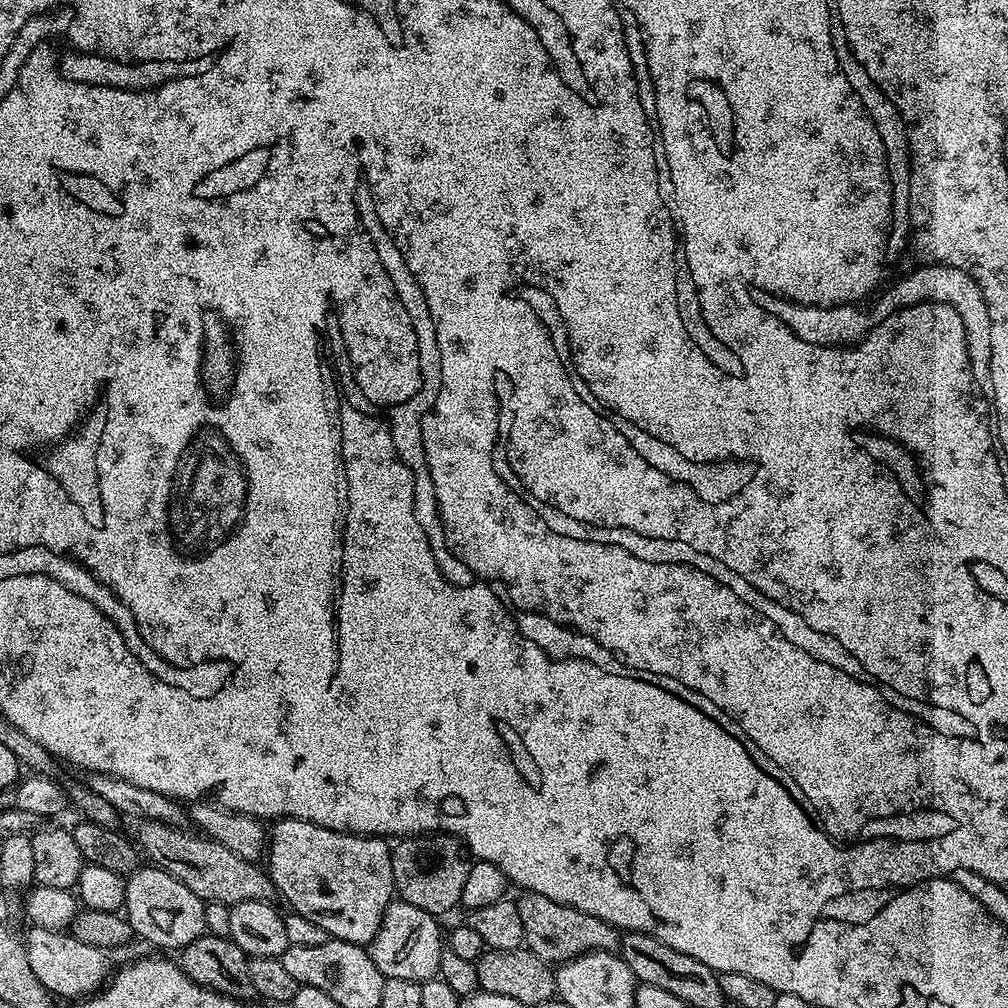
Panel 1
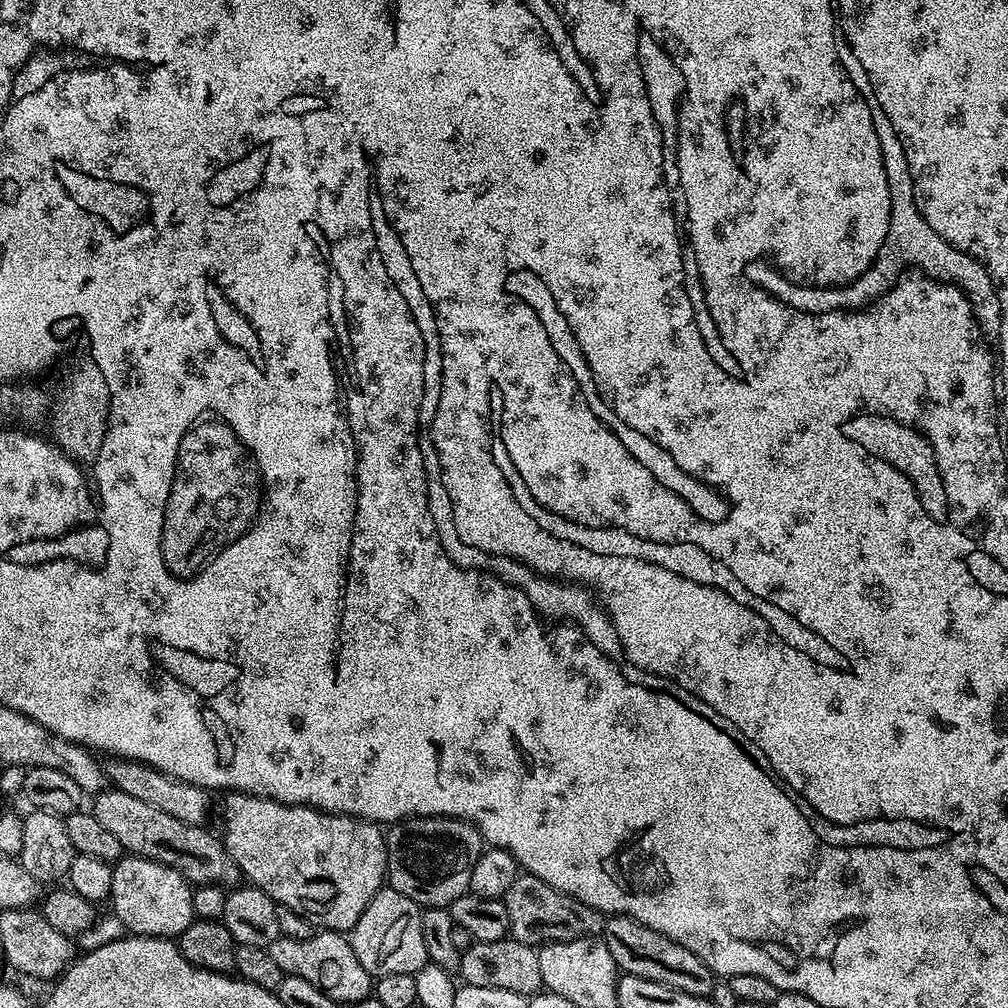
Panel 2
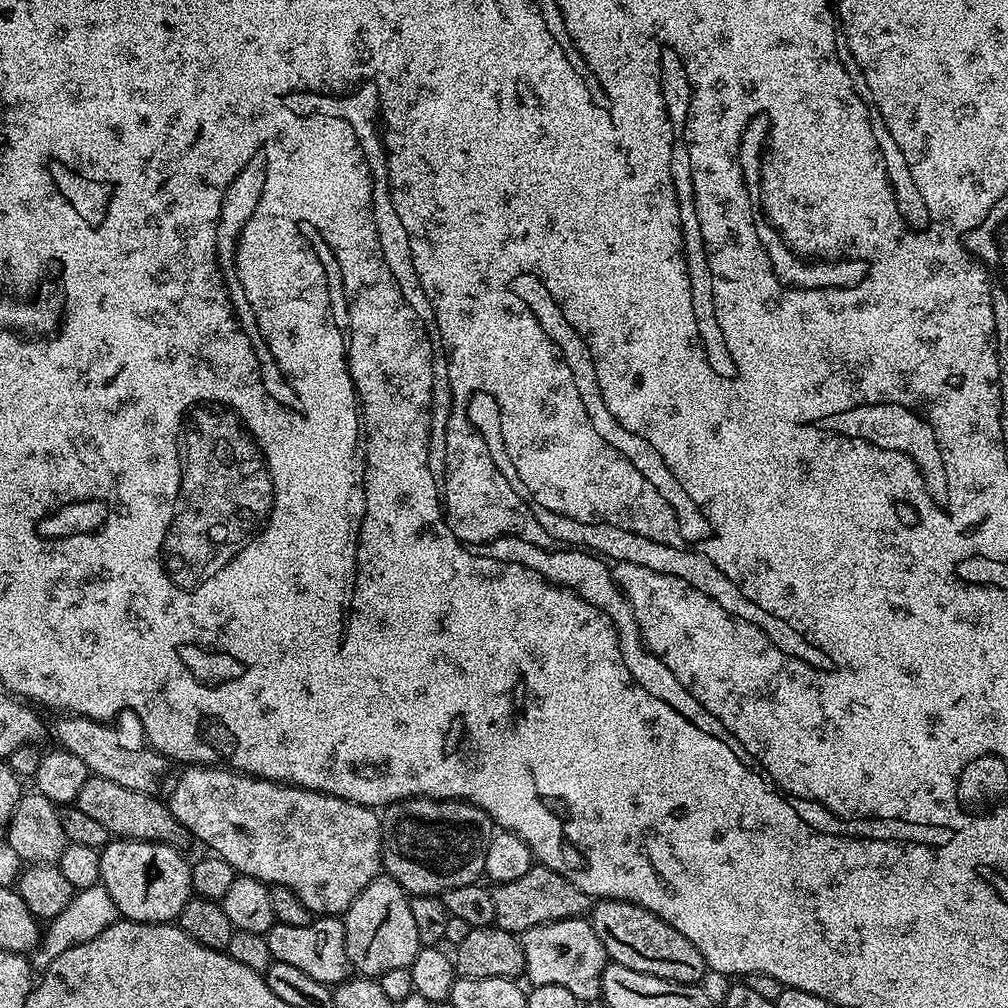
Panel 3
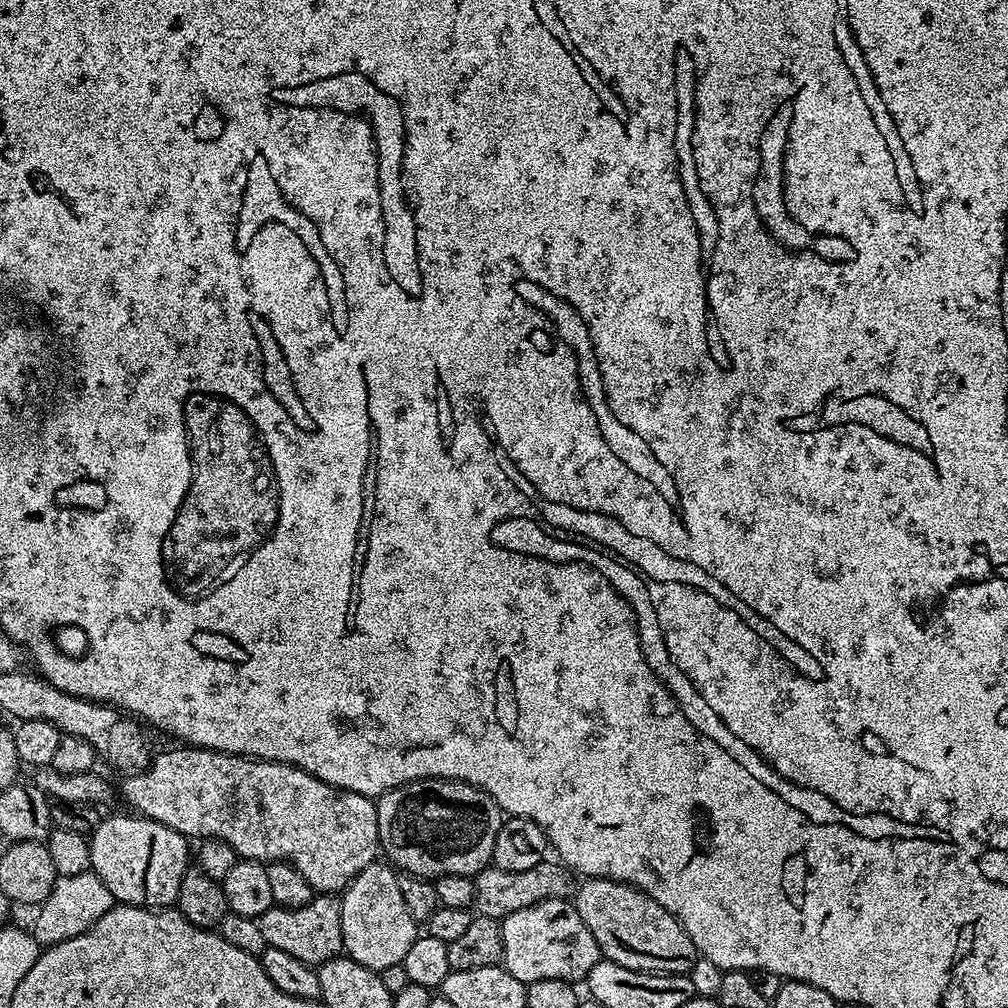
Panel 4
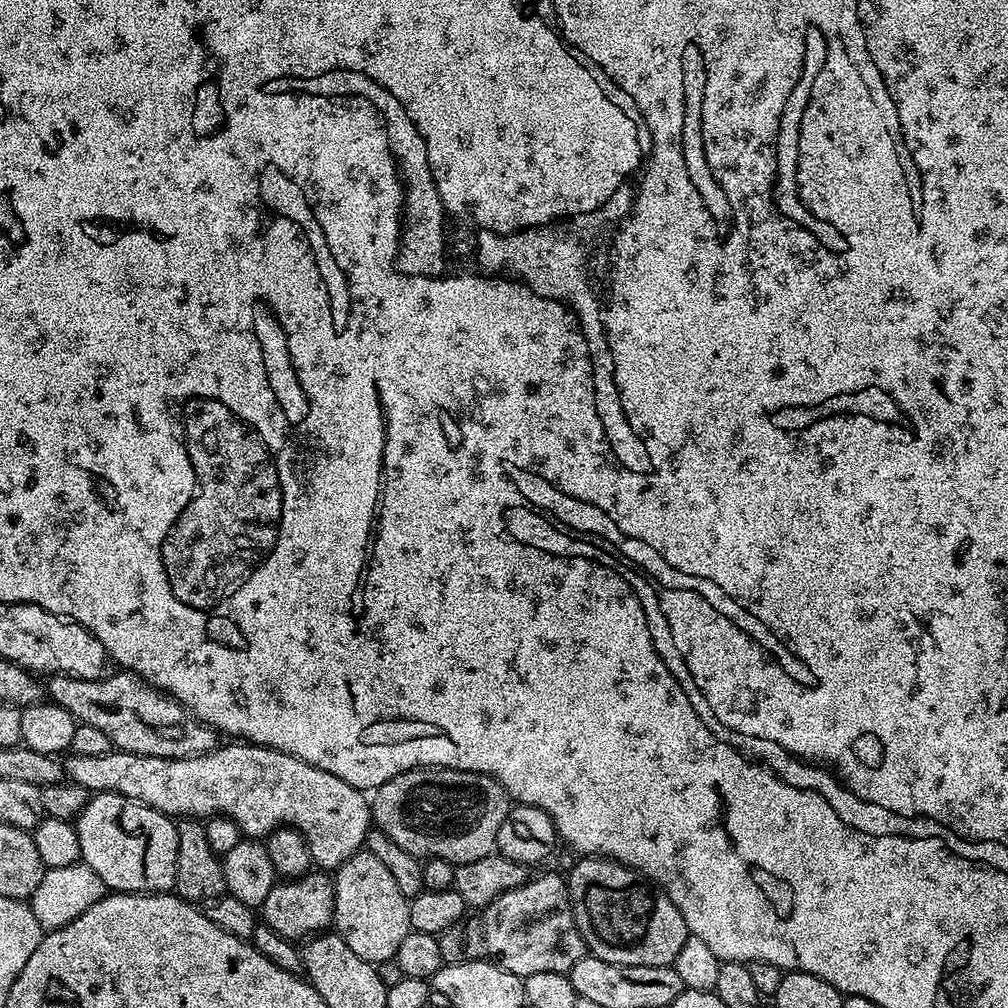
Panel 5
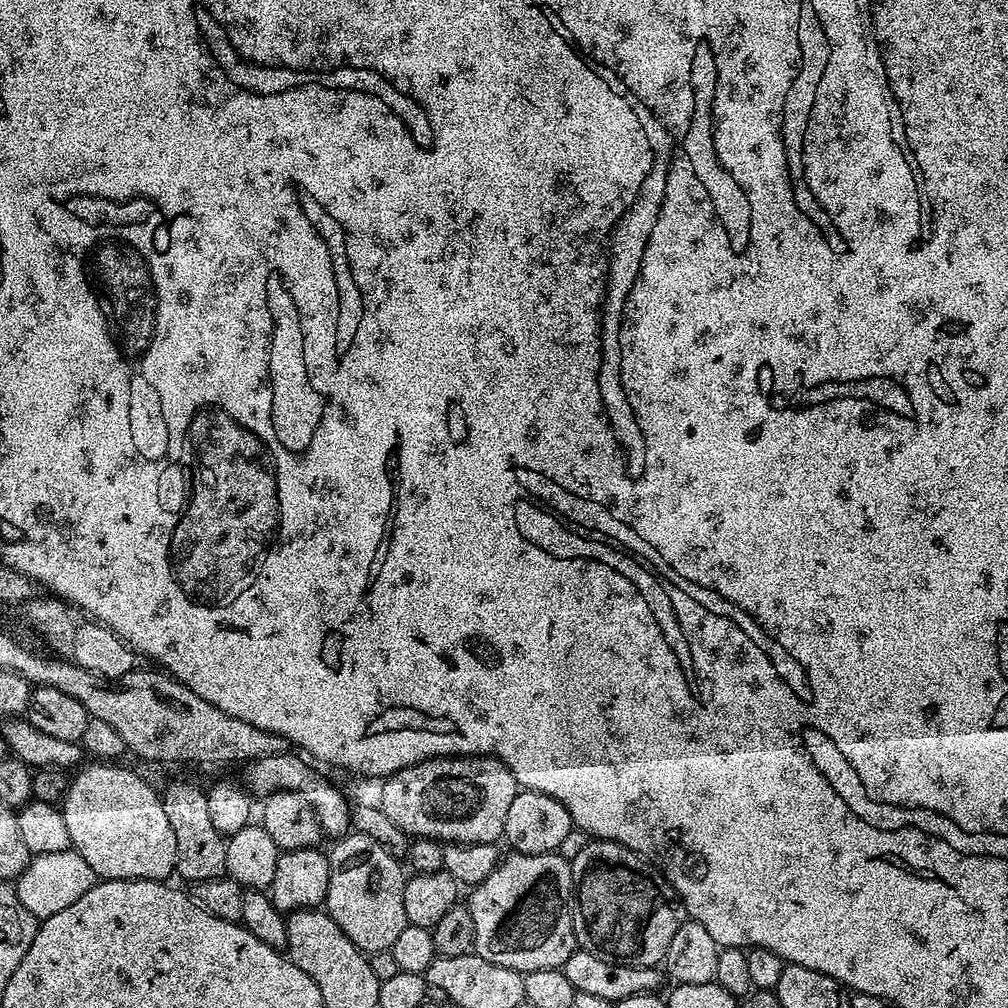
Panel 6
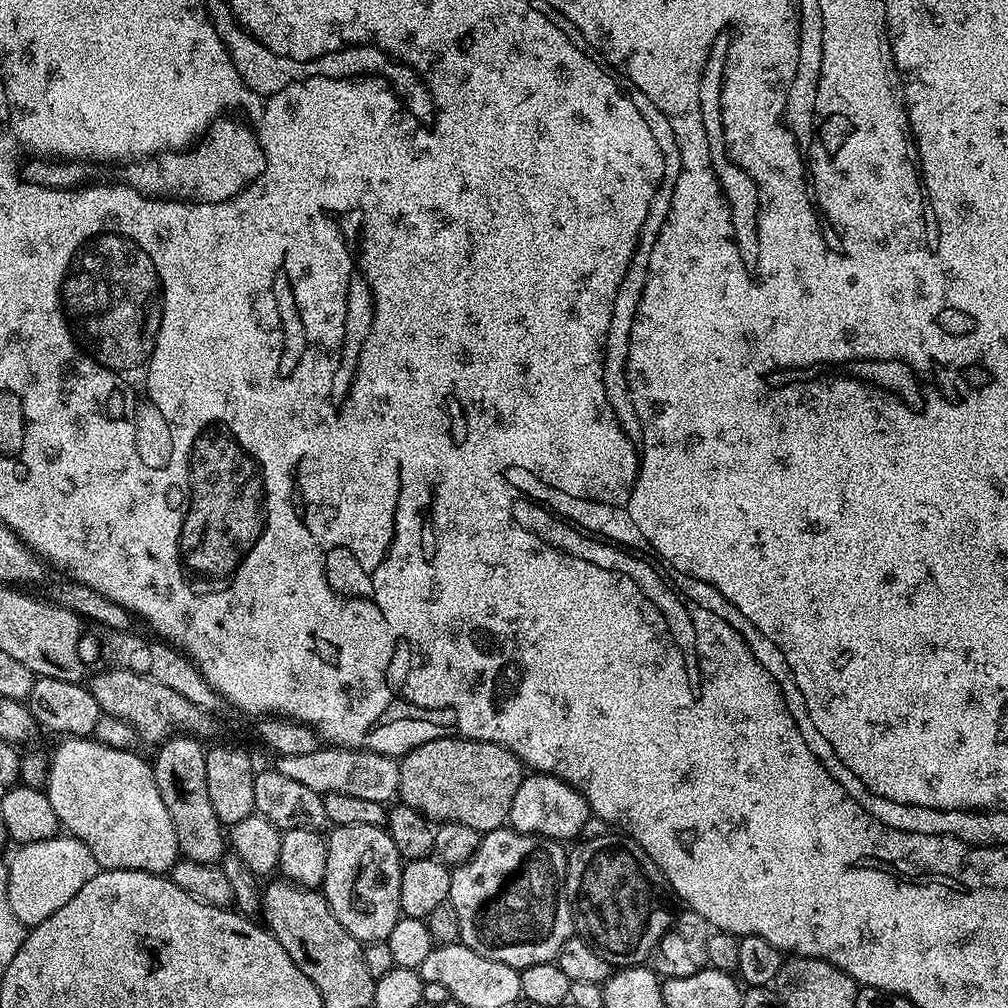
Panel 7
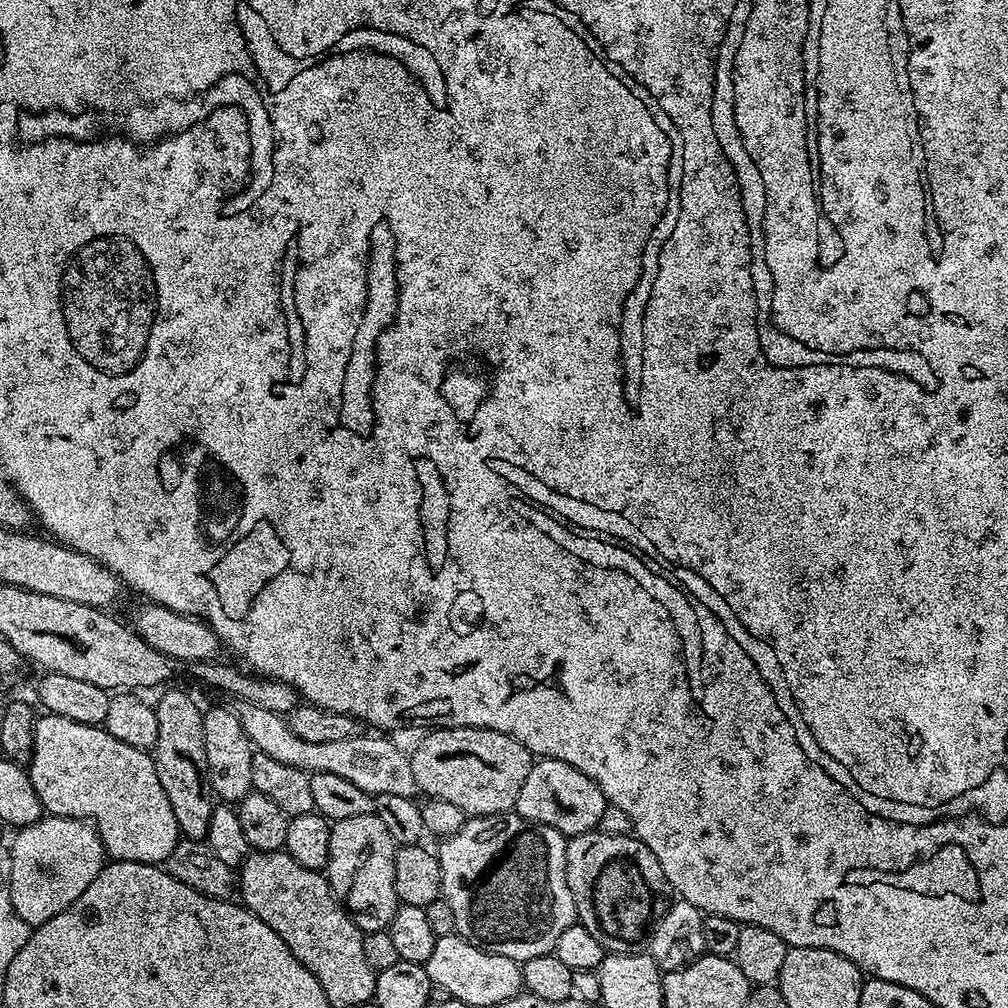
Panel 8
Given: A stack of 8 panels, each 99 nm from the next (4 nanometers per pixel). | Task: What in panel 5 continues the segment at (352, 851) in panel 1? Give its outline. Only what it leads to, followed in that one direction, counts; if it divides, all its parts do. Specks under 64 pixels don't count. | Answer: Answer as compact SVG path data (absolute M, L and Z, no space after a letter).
M224 743L200 756L173 760L113 750L97 755L68 754L63 757L62 763L65 777L71 783L85 786L89 793L122 794L140 804L157 808L164 815L173 818L228 816L248 838L267 838L277 826L297 828L306 838L313 865L320 870L335 870L364 848L364 839L369 828L373 827L373 822L369 797L361 789L350 786L342 782L342 778L334 778L334 774L326 774L326 770L318 770L318 766L310 766L310 762L302 762L285 752L263 748L261 744Z

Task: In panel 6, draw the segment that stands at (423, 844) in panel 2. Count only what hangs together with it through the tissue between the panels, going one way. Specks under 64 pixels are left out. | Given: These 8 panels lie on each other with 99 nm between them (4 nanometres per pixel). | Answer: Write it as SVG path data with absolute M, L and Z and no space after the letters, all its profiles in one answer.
M435 756L414 766L406 766L387 777L380 788L378 803L382 811L409 838L438 840L449 844L496 844L504 835L506 814L518 791L514 774L492 756Z

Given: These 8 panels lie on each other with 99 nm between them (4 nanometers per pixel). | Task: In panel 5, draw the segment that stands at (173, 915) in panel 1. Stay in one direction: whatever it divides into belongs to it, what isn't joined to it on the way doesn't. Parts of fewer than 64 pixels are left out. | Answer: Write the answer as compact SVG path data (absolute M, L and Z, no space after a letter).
M97 792L74 820L80 858L112 892L171 893L176 887L178 834L173 817L113 792Z

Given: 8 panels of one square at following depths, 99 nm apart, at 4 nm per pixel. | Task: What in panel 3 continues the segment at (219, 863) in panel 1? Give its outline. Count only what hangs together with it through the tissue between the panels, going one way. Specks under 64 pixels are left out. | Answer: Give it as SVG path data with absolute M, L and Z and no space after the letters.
M89 775L86 785L79 791L75 805L86 816L102 824L109 835L117 839L179 845L186 838L184 828L174 819L167 803L156 798L158 797L151 793L126 790L124 786L117 786L106 778Z

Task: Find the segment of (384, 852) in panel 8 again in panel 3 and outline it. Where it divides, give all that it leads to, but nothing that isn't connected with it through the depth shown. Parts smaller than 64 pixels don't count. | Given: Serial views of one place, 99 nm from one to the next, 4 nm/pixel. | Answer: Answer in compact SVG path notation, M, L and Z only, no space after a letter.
M381 874L371 880L354 898L354 902L343 913L346 930L346 954L349 965L356 968L361 977L378 978L386 970L411 968L414 958L422 947L418 938L418 926L414 926L414 917L410 915L410 896L396 879Z

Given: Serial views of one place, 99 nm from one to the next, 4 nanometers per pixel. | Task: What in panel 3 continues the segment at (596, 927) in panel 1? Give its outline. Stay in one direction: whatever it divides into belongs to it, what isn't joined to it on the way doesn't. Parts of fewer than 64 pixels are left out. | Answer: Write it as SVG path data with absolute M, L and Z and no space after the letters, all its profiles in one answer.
M534 866L530 870L526 870L526 874L522 874L522 878L514 878L514 882L495 885L492 897L496 915L495 927L513 934L523 934L529 932L534 926L549 924L555 920L579 920L587 917L591 913L594 903L593 897L578 890L578 886L574 886L574 882L566 882L566 878L562 878L562 874L543 866Z

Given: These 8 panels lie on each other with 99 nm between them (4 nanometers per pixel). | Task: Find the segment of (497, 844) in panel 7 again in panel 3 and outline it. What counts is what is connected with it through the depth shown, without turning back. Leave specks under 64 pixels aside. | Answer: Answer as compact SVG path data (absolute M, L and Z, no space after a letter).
M587 919L555 920L549 924L539 924L523 933L524 971L533 985L566 986L574 998L581 1002L601 999L600 987L604 968L610 963L598 934L594 934Z

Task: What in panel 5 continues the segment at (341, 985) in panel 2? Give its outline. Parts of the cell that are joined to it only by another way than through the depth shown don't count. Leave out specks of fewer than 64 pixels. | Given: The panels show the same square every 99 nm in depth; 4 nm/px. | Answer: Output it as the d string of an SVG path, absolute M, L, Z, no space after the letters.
M310 870L296 880L281 879L277 882L270 894L266 894L266 902L260 904L258 912L263 924L282 934L282 938L304 942L323 933L333 923L335 901L336 886L333 877L324 870Z

